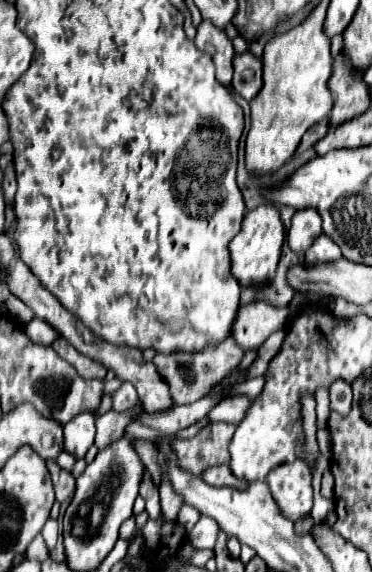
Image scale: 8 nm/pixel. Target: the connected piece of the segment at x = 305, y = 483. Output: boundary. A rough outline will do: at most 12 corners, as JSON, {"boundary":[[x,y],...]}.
{"boundary":[[301,458],[269,472],[281,512],[297,520],[313,506],[311,468]]}

